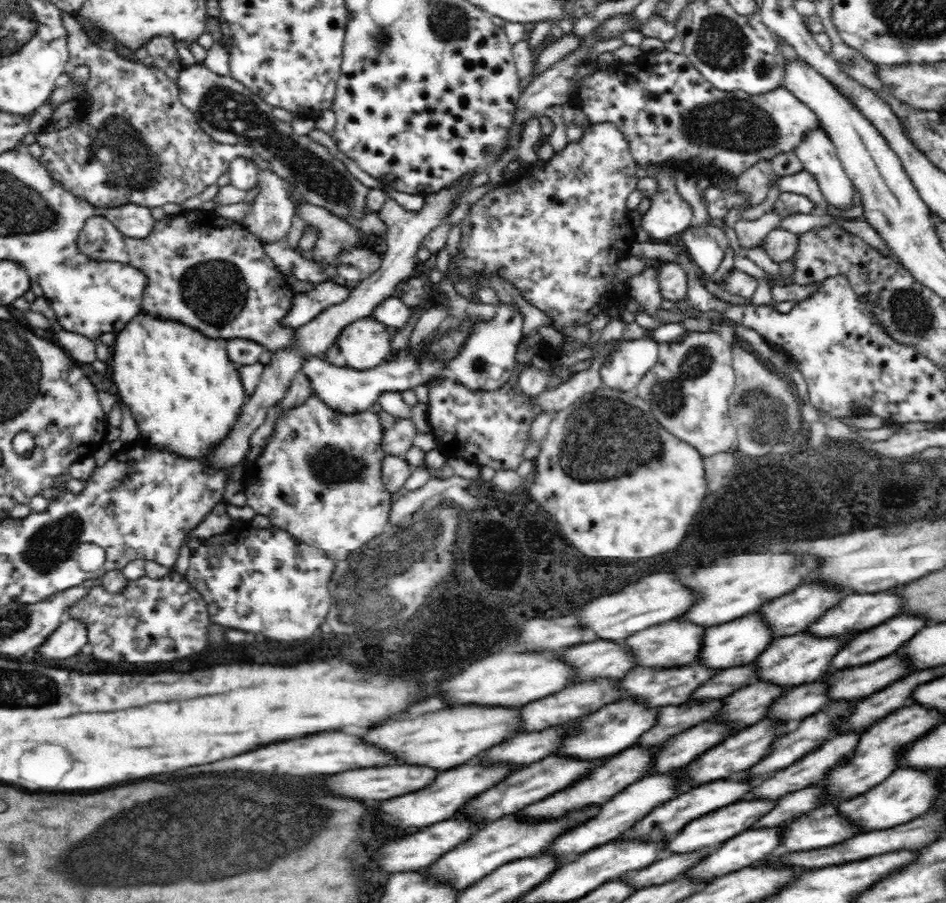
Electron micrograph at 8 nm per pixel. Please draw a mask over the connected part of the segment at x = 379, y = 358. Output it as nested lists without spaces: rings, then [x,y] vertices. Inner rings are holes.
[[[363,317],[340,332],[338,342],[348,366],[354,370],[370,370],[392,356],[389,328],[373,317]]]

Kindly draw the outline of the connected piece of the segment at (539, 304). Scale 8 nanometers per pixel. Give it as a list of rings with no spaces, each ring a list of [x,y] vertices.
[[[612,123],[596,124],[588,130],[584,130],[584,138],[580,144],[569,144],[560,152],[560,156],[554,156],[544,170],[532,178],[532,188],[502,188],[498,190],[492,189],[482,196],[474,205],[469,208],[466,220],[463,221],[461,234],[462,240],[460,241],[460,256],[458,256],[458,266],[464,270],[464,274],[468,274],[470,278],[474,275],[494,275],[510,281],[522,294],[528,303],[536,306],[536,308],[548,313],[555,321],[555,330],[562,330],[561,334],[570,336],[576,340],[576,348],[584,346],[584,342],[588,341],[588,328],[574,328],[574,324],[586,314],[589,308],[592,308],[600,300],[608,298],[606,288],[610,284],[610,280],[614,278],[614,269],[620,258],[626,258],[628,248],[632,242],[632,232],[630,226],[620,226],[620,224],[630,224],[628,220],[628,212],[626,208],[626,198],[637,189],[638,178],[636,177],[636,162],[632,160],[631,152],[629,151],[629,144],[626,142],[625,136],[618,130],[617,126]]]

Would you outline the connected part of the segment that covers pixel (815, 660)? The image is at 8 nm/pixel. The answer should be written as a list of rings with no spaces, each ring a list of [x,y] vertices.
[[[806,631],[792,636],[777,637],[766,648],[766,652],[762,652],[751,664],[758,667],[758,680],[760,681],[786,685],[787,687],[810,684],[823,680],[826,674],[833,670],[831,665],[836,654],[840,654],[844,650],[844,646],[850,640],[854,640],[861,632],[848,631],[844,634],[819,637]]]

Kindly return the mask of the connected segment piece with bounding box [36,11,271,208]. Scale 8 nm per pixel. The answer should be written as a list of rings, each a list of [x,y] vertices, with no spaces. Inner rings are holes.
[[[61,11],[61,17],[67,32],[68,62],[70,67],[89,68],[85,88],[88,88],[88,94],[94,98],[94,106],[80,106],[80,116],[66,130],[54,132],[49,129],[36,134],[39,135],[37,143],[43,150],[39,161],[55,183],[95,207],[134,203],[160,208],[164,204],[182,205],[188,198],[200,196],[208,186],[217,184],[220,176],[229,172],[232,160],[240,156],[251,159],[256,167],[271,171],[266,161],[252,147],[244,144],[222,144],[206,133],[198,125],[194,113],[182,104],[178,85],[172,83],[164,69],[151,63],[128,59],[112,48],[98,46],[90,41],[89,35],[79,27],[74,16]]]

